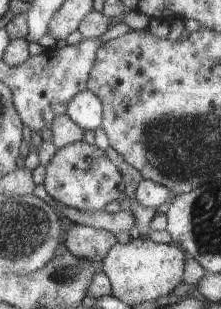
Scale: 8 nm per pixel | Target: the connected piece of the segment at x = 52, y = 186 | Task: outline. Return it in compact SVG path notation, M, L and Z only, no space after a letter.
M84 141L66 145L58 149L52 160L45 166L46 174L43 185L54 201L64 206L96 213L106 208L112 200L124 198L124 181L122 172L108 158L107 151Z

